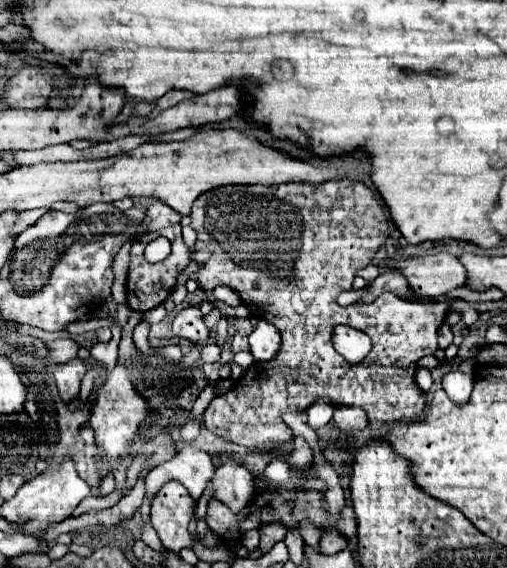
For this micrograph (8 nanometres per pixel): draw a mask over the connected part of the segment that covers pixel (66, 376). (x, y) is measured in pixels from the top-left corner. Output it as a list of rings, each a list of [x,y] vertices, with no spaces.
[[[75,358],[75,360],[67,362],[67,364],[51,366],[51,372],[53,372],[55,380],[57,380],[57,388],[59,388],[61,398],[65,402],[69,402],[77,394],[77,390],[81,386],[81,380],[83,380],[87,370],[85,370],[83,362],[79,358]]]

